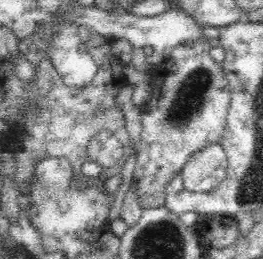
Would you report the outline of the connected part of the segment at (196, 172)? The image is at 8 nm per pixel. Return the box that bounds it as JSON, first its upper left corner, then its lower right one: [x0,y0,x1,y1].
[182,142,227,193]

